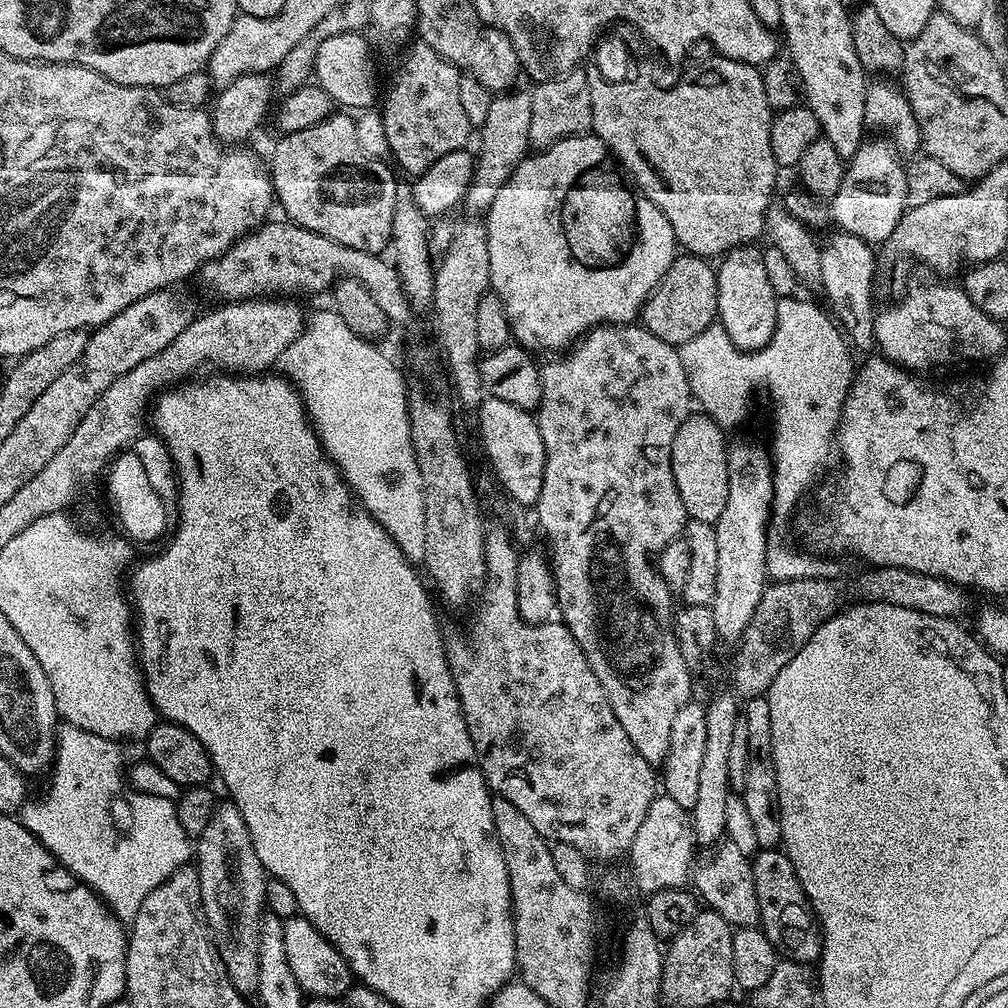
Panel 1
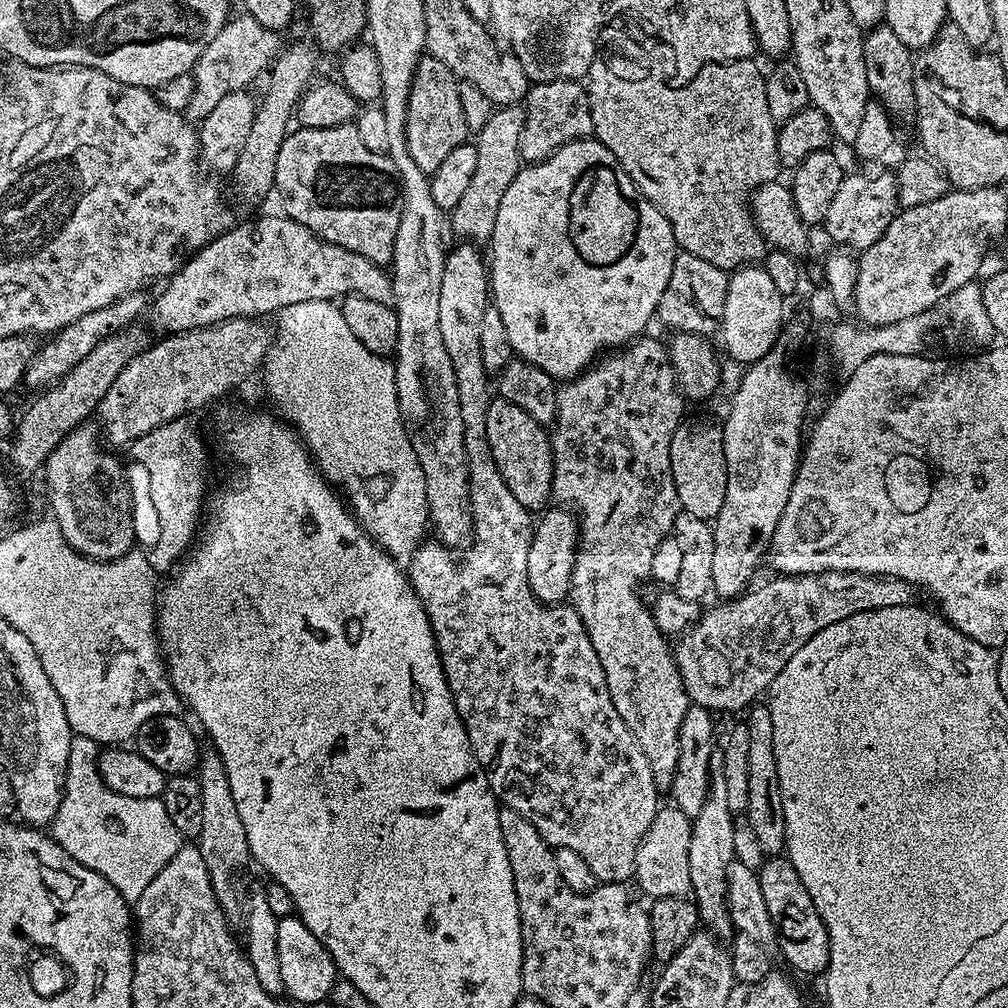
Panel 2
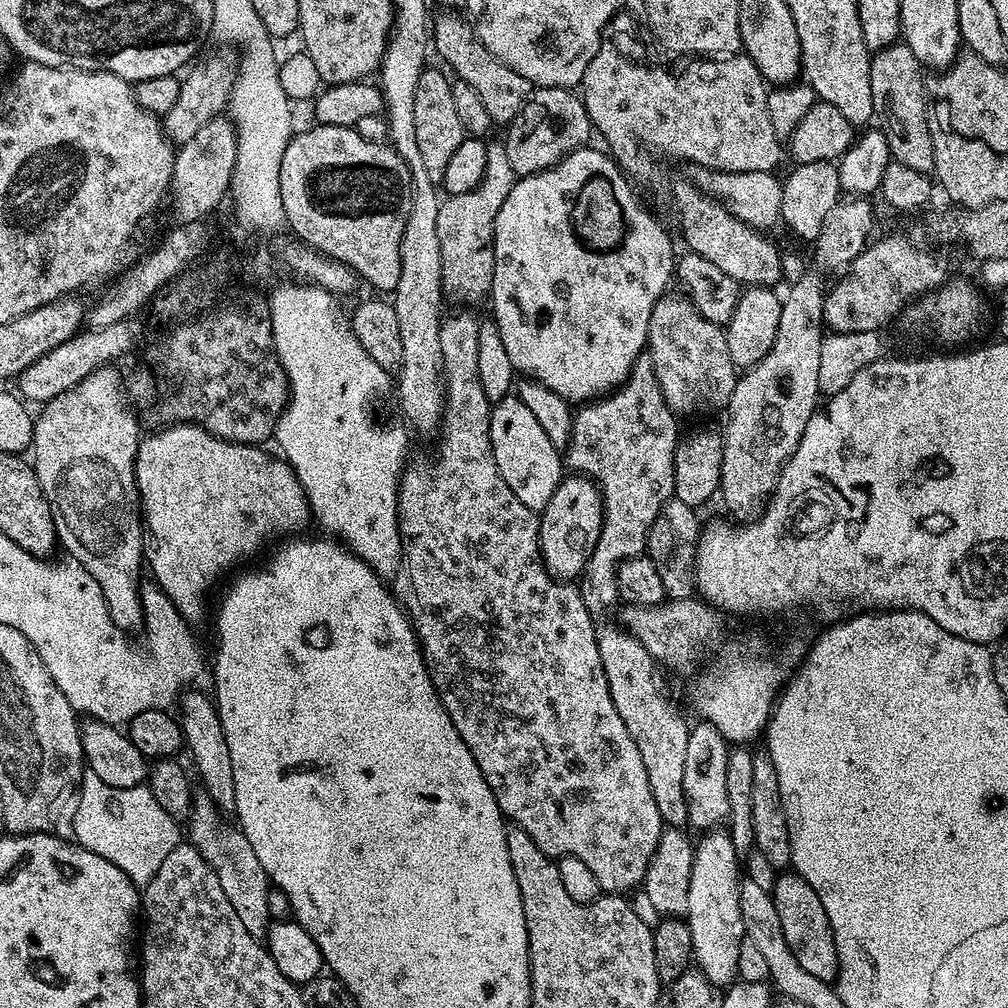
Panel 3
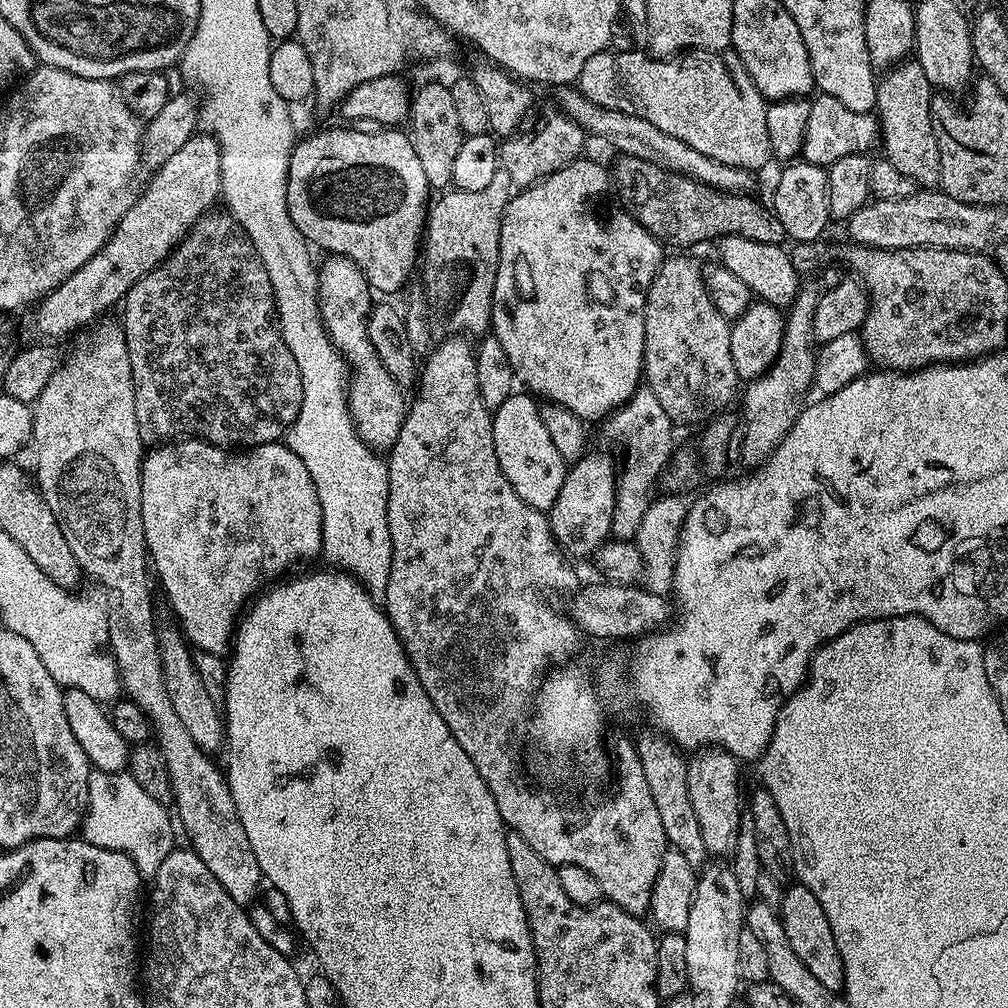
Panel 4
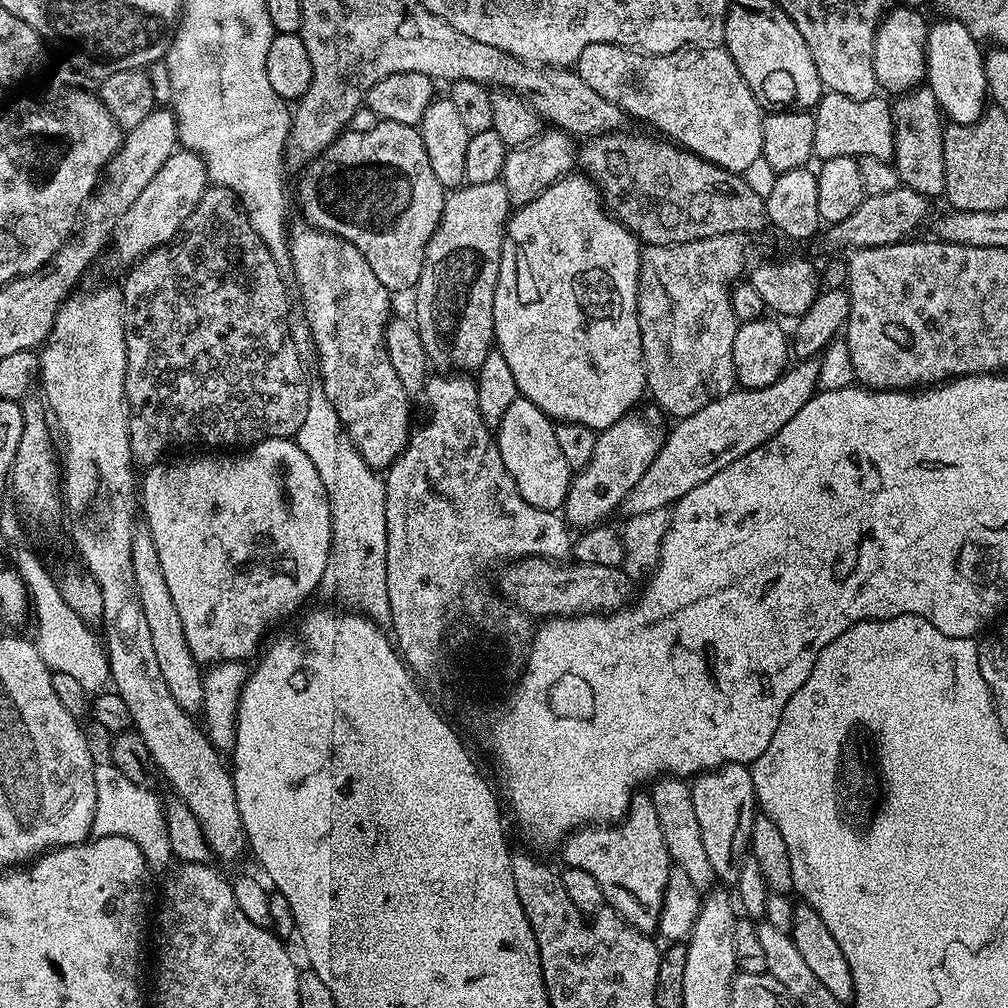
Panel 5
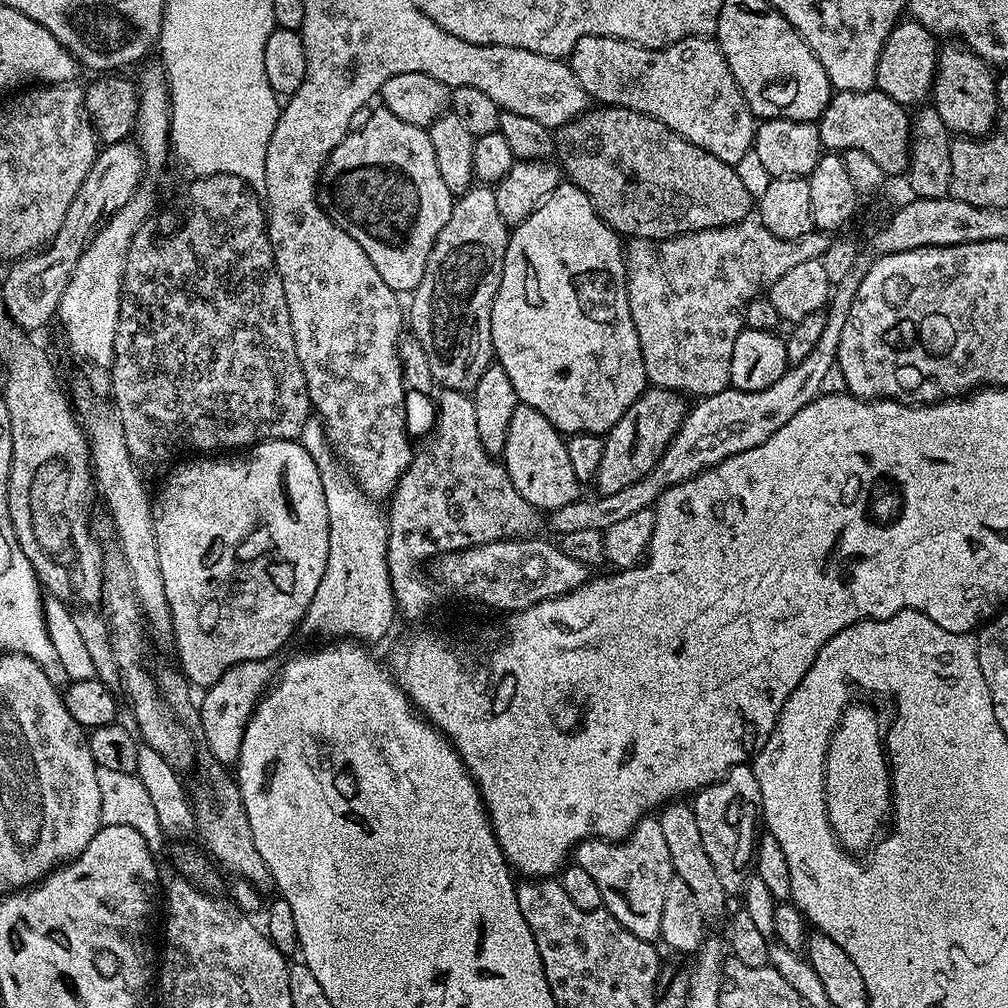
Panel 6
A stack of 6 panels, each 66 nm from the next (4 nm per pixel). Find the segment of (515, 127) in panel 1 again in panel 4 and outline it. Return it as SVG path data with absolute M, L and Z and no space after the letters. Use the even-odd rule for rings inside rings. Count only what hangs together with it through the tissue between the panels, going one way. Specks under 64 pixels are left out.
M501 171L494 174L494 179L483 190L448 190L437 204L435 201L431 205L426 221L424 252L428 258L424 266L424 292L428 295L426 308L437 333L471 334L480 338L491 329L502 218L513 195L510 174Z

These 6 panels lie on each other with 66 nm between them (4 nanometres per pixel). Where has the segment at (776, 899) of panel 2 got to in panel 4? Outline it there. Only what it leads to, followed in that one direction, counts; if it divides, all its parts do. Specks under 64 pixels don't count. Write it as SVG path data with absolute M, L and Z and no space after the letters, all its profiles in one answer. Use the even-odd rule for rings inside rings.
M792 882L784 888L784 897L778 909L780 921L786 930L786 938L790 938L790 946L794 954L826 986L826 990L834 990L843 993L844 967L842 966L842 954L838 954L838 942L834 942L834 930L830 930L830 918L826 918L826 910L818 902L818 894L799 882Z

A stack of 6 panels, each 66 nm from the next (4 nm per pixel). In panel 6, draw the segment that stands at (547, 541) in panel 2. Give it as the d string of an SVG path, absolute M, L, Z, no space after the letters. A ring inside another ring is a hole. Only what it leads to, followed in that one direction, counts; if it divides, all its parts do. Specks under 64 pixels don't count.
M655 386L645 387L643 394L630 406L630 410L626 410L626 414L622 414L619 422L604 436L602 462L598 466L598 474L594 481L595 487L600 487L599 495L612 495L616 491L622 490L623 487L630 486L631 483L638 482L643 476L650 474L654 470L655 464L662 458L668 444L678 434L689 409L689 401L681 393Z

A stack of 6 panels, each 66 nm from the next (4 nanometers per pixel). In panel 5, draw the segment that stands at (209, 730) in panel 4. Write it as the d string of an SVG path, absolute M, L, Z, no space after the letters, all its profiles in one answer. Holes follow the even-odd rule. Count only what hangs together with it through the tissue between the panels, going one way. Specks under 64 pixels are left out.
M137 530L132 534L132 561L134 562L134 580L138 586L138 602L142 602L142 614L146 614L146 626L150 630L150 638L154 645L154 654L158 657L158 670L162 670L162 678L166 678L166 690L174 694L174 702L182 706L190 714L196 714L200 707L205 707L206 697L202 683L202 668L196 663L194 654L190 654L190 646L186 646L186 630L182 630L182 617L174 607L174 597L166 586L166 578L162 575L162 562L158 562L158 550L154 550L154 538L147 530Z

